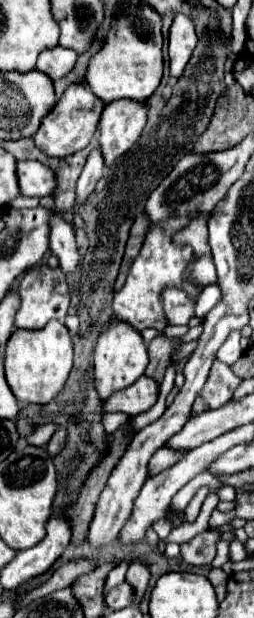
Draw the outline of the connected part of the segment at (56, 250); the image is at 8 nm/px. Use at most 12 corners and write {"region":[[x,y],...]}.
{"region":[[52,213],[50,251],[64,273],[80,263],[74,229]]}

